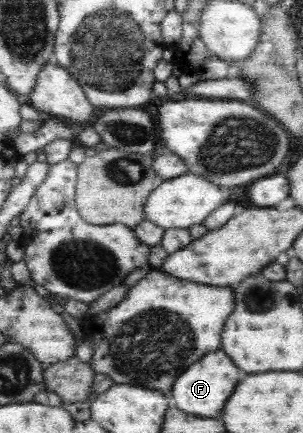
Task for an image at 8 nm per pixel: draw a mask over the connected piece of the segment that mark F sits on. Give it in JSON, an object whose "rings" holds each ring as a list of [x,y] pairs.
{"rings":[[[220,349],[205,354],[193,369],[185,369],[185,373],[176,379],[171,391],[173,405],[185,411],[185,413],[199,417],[217,417],[223,409],[225,399],[233,391],[235,381],[239,379],[239,367],[231,363],[228,354]]]}

